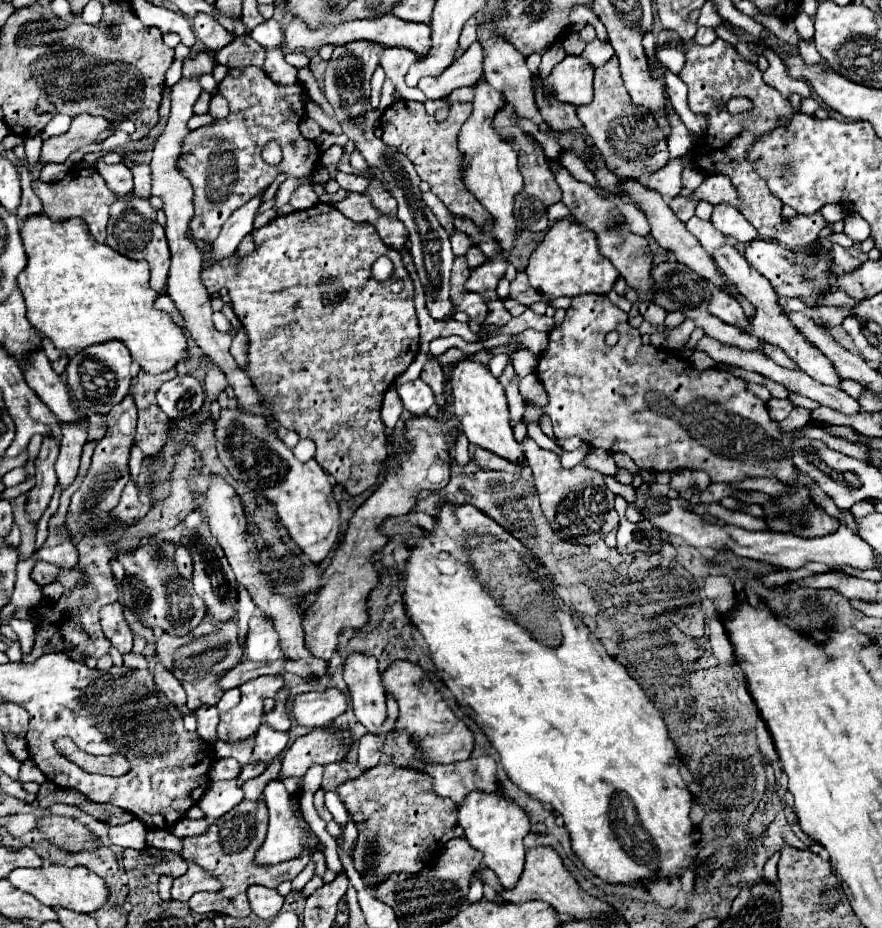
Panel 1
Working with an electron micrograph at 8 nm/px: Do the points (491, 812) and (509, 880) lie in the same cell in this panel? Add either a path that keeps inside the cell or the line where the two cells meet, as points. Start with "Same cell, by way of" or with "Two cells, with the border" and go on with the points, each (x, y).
Same cell, by way of (498, 819), (494, 839)

